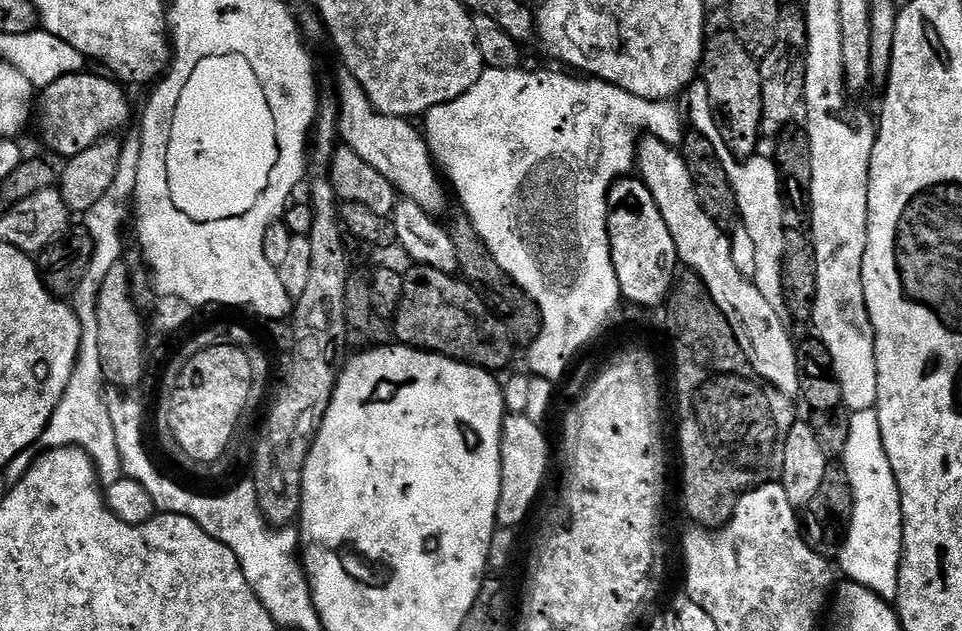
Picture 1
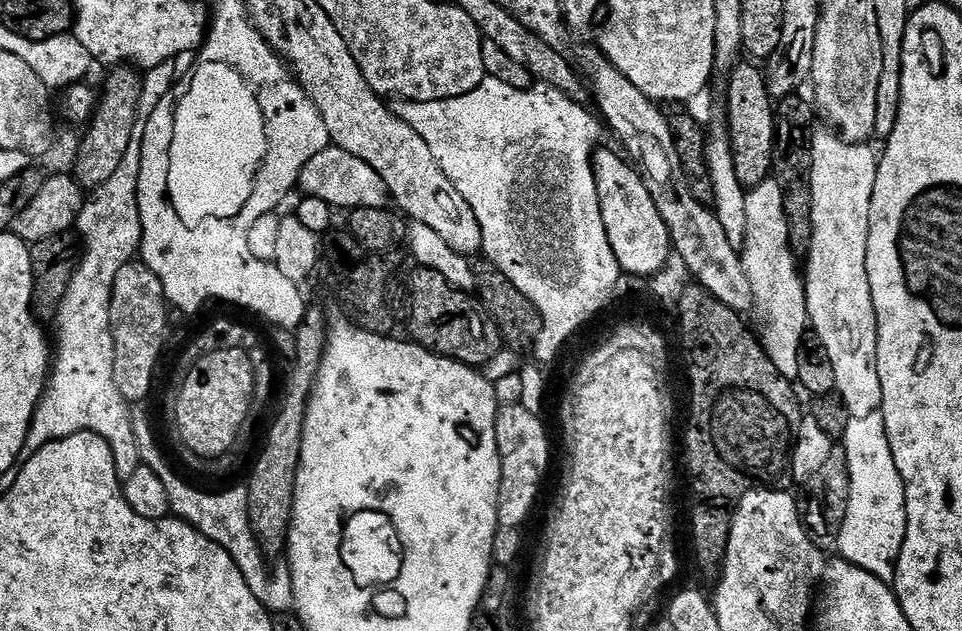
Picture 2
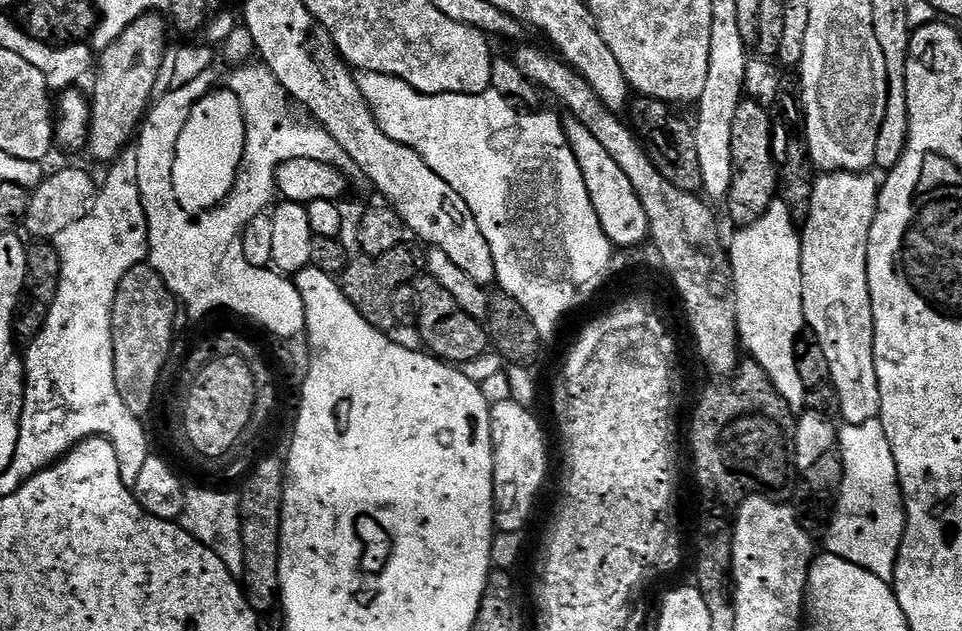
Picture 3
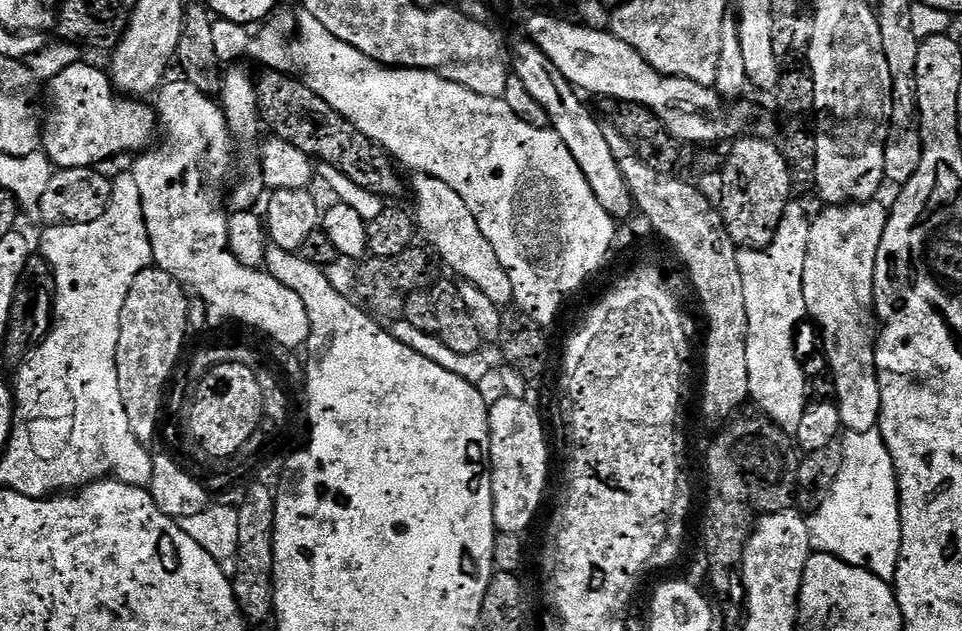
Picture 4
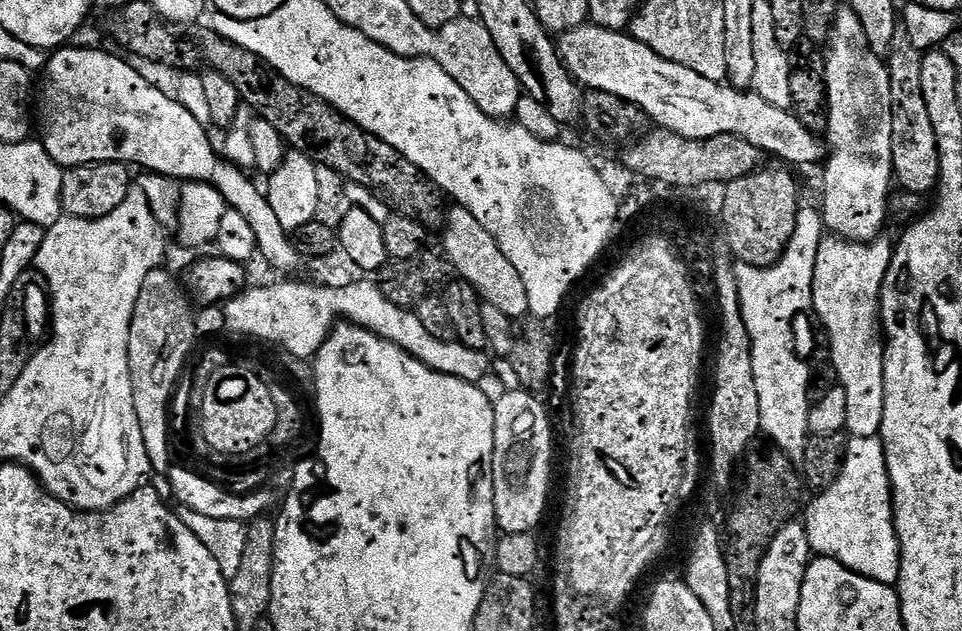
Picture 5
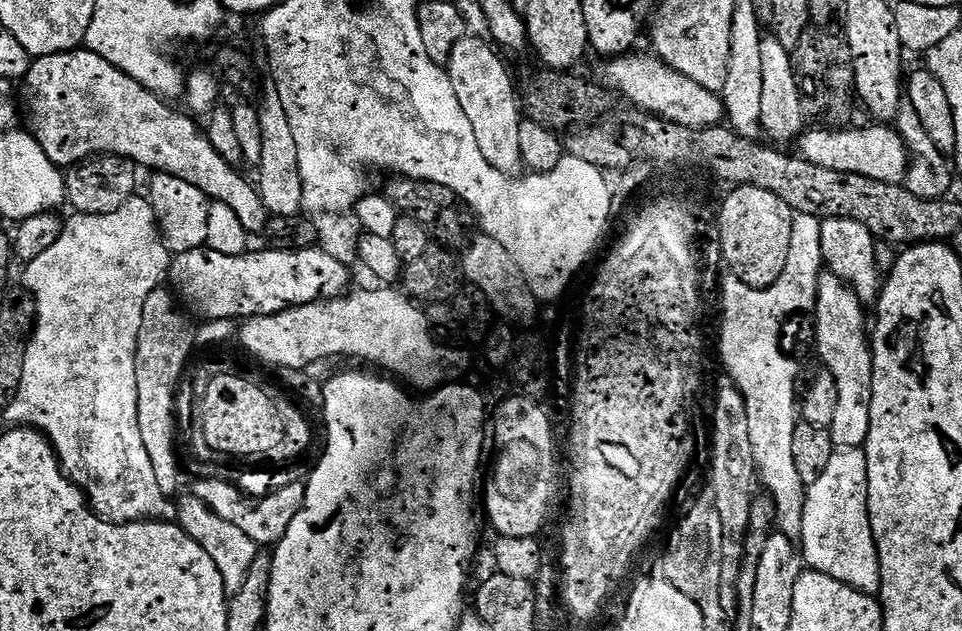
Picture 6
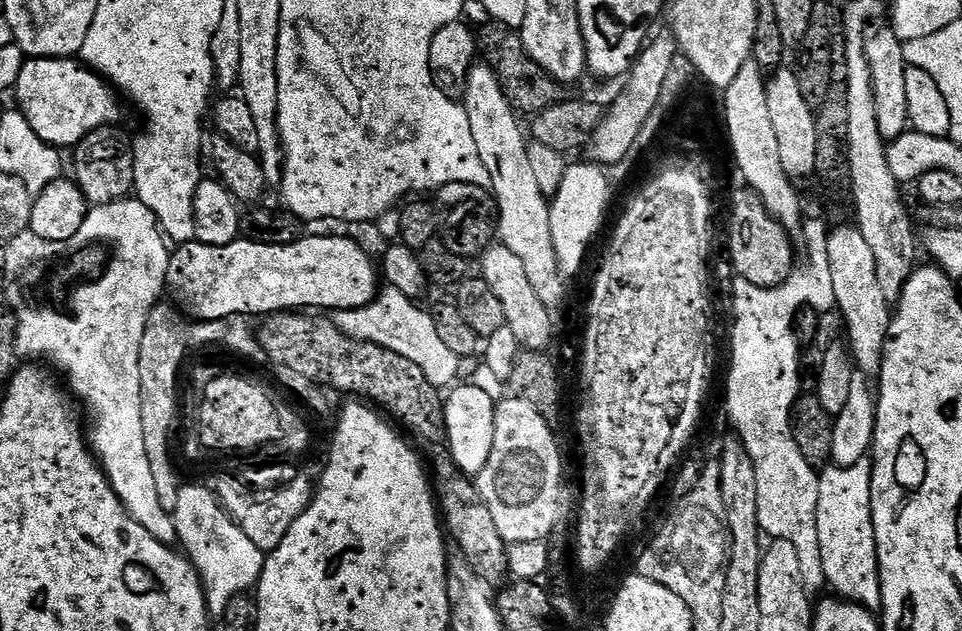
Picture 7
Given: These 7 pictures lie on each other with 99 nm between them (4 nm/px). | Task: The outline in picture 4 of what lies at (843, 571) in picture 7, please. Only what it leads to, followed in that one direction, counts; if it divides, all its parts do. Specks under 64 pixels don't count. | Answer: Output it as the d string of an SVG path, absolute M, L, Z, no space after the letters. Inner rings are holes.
M879 431L848 432L843 437L842 470L838 470L838 478L828 497L807 517L807 522L810 542L815 551L837 556L842 562L873 572L883 580L895 581L902 546L900 487L896 481L896 467Z

